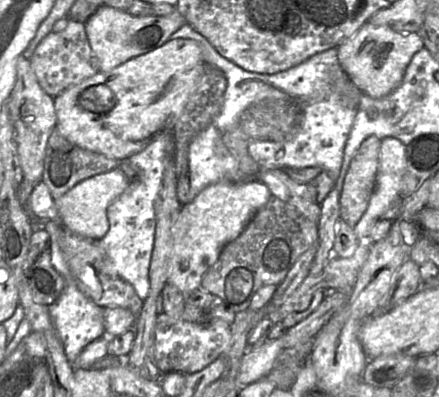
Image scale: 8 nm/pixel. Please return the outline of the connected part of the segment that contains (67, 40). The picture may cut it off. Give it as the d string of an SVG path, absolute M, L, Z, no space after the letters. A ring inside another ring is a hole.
M70 19L63 31L52 31L39 43L30 62L39 85L53 98L99 72L98 61L91 49L85 24Z

